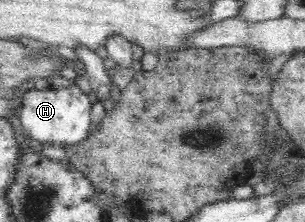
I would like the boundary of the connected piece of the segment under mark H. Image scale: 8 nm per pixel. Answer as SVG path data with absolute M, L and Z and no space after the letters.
M76 84L60 89L32 89L22 96L19 112L23 132L40 144L54 144L63 149L78 147L90 133L92 102Z

